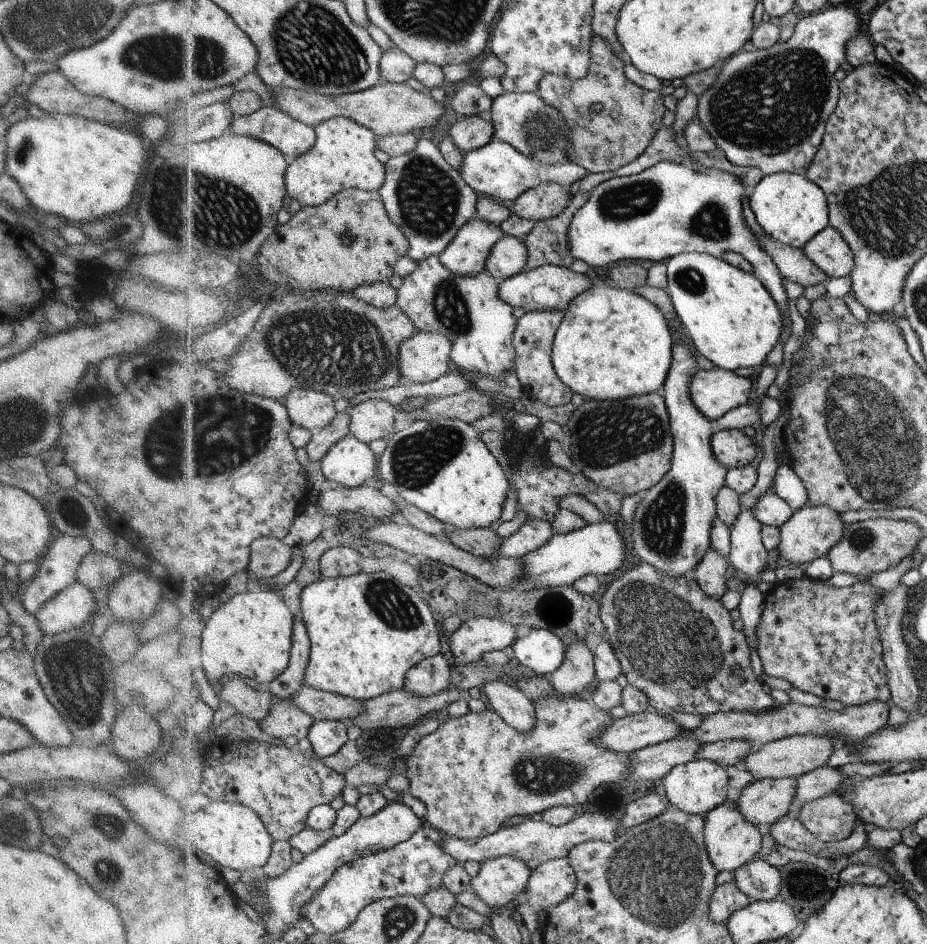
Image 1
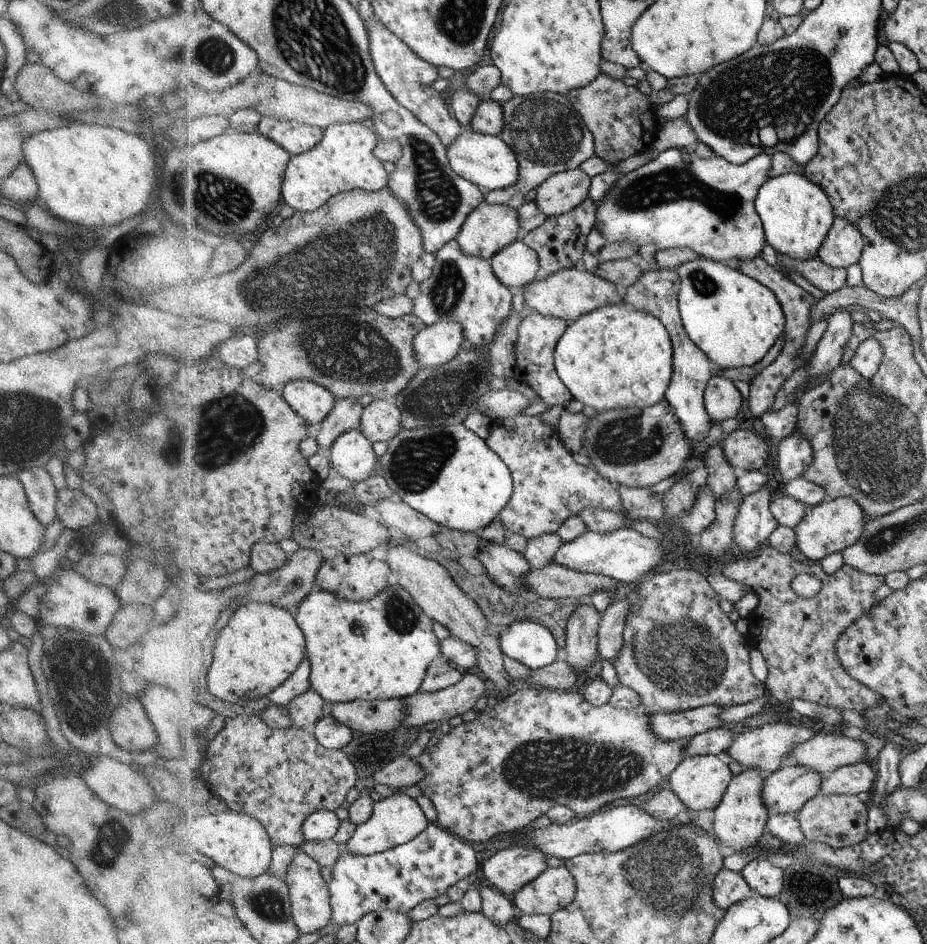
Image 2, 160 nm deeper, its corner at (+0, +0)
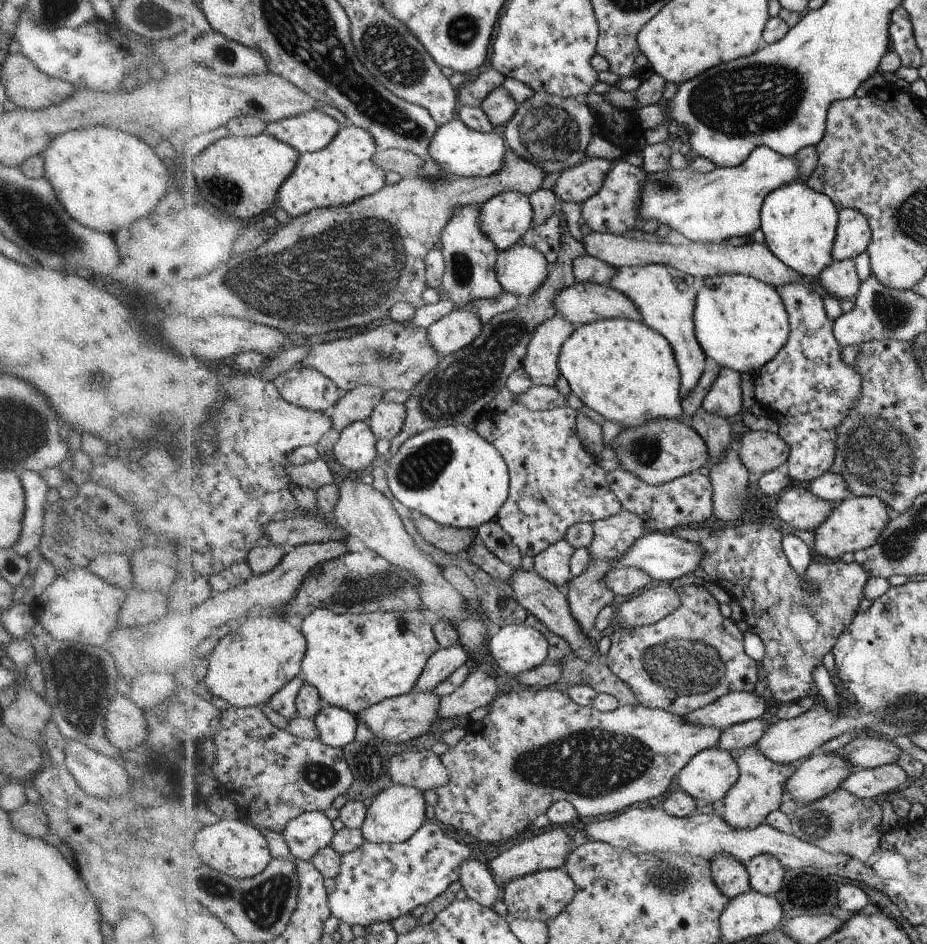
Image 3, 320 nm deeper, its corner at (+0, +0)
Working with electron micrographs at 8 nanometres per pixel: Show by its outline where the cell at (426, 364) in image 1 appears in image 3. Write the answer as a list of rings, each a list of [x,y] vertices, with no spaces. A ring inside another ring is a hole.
[[[473,308],[454,309],[429,328],[433,347],[446,356],[470,346],[482,334],[483,324]]]

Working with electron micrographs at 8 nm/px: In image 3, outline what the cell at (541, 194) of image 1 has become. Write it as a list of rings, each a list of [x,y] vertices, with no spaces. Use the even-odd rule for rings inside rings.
[[[586,158],[580,164],[570,167],[562,173],[552,188],[558,200],[582,204],[603,185],[614,161],[604,158]]]

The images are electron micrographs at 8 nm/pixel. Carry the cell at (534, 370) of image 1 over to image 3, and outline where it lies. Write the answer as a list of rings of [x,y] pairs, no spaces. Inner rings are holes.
[[[556,316],[534,331],[521,364],[534,385],[555,386],[561,374],[558,366],[560,349],[575,329],[570,321]]]

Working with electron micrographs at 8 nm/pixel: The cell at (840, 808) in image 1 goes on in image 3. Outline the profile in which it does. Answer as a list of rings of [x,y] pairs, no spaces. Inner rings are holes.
[[[838,789],[814,803],[806,803],[794,811],[793,835],[829,853],[844,853],[864,863],[876,857],[884,829],[881,826],[883,810],[874,799],[861,799],[846,789]]]

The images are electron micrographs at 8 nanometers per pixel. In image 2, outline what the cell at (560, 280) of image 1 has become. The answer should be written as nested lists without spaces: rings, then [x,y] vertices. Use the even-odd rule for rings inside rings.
[[[584,267],[558,270],[550,275],[543,275],[541,280],[522,288],[524,305],[527,312],[538,312],[544,316],[559,317],[568,324],[578,320],[582,314],[602,308],[606,304],[621,304],[623,299],[618,295],[616,286],[606,282],[597,275],[591,275]]]

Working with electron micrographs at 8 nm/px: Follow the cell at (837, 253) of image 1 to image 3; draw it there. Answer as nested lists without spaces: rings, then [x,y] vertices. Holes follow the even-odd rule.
[[[855,208],[839,211],[838,235],[832,252],[834,260],[855,259],[870,244],[871,227],[867,216]]]

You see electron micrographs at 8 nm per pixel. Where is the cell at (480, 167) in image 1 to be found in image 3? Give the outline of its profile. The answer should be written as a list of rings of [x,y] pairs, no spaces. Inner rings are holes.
[[[460,119],[449,120],[438,126],[438,134],[432,139],[429,148],[432,160],[442,172],[461,177],[485,177],[498,172],[503,167],[503,158],[506,155],[504,139],[495,133],[481,133],[468,128]]]

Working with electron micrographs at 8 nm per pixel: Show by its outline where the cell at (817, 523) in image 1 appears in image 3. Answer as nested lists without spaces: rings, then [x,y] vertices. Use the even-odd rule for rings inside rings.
[[[848,497],[834,504],[831,516],[820,527],[815,528],[814,549],[828,558],[840,559],[846,552],[862,551],[874,547],[881,533],[888,528],[894,514],[880,497]]]

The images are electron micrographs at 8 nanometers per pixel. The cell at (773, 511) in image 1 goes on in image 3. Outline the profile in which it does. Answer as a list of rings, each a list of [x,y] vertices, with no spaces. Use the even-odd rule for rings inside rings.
[[[792,484],[779,494],[775,512],[796,530],[814,531],[831,516],[834,504],[816,496],[804,484]]]

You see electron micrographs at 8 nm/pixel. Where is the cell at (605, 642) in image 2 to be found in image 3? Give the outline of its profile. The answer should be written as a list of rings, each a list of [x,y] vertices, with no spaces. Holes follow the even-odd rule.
[[[671,582],[652,584],[640,596],[619,606],[614,623],[629,627],[658,622],[671,615],[682,604],[679,592]]]

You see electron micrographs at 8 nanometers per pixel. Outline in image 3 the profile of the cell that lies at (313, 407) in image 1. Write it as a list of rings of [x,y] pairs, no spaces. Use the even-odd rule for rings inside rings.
[[[296,365],[274,381],[286,400],[307,409],[331,413],[342,397],[342,390],[332,377],[306,365]]]

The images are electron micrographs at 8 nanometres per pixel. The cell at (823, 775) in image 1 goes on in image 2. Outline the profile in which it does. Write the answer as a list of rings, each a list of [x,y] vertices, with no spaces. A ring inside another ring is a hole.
[[[868,761],[842,766],[822,777],[819,794],[858,795],[868,797],[876,777],[875,764]]]

